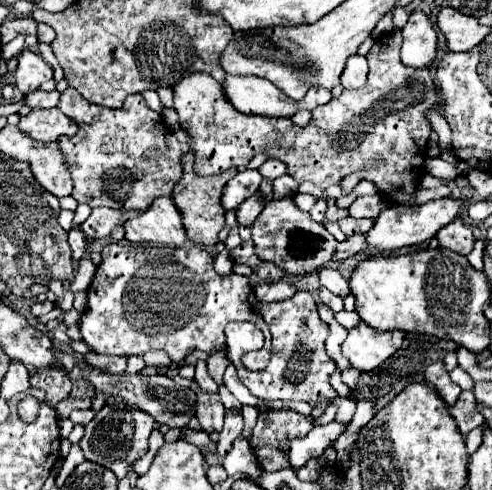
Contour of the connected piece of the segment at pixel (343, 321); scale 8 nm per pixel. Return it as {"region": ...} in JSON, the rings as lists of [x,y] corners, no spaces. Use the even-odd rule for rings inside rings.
{"region":[[[341,310],[341,312],[337,312],[337,314],[335,314],[335,320],[337,320],[341,326],[345,326],[345,328],[351,328],[351,326],[357,326],[357,322],[359,322],[359,314]]]}

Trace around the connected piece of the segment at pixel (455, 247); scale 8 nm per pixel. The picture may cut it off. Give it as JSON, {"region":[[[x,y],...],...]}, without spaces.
{"region":[[[455,218],[455,222],[449,222],[447,226],[443,226],[443,230],[437,232],[437,240],[443,248],[449,248],[463,256],[467,256],[473,250],[473,242],[475,242],[471,228],[465,226],[459,218]]]}

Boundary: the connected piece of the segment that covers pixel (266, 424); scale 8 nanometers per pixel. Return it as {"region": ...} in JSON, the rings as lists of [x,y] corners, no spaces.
{"region":[[[293,410],[261,412],[249,438],[249,444],[253,446],[255,456],[259,460],[259,466],[263,470],[291,468],[289,452],[283,450],[279,442],[303,438],[311,428],[315,428],[313,418],[301,416]]]}

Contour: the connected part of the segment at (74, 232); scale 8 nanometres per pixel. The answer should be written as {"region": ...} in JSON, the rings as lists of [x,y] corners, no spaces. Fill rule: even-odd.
{"region":[[[77,226],[69,230],[69,246],[73,250],[73,258],[79,260],[85,252],[85,238],[83,238],[83,232]]]}

